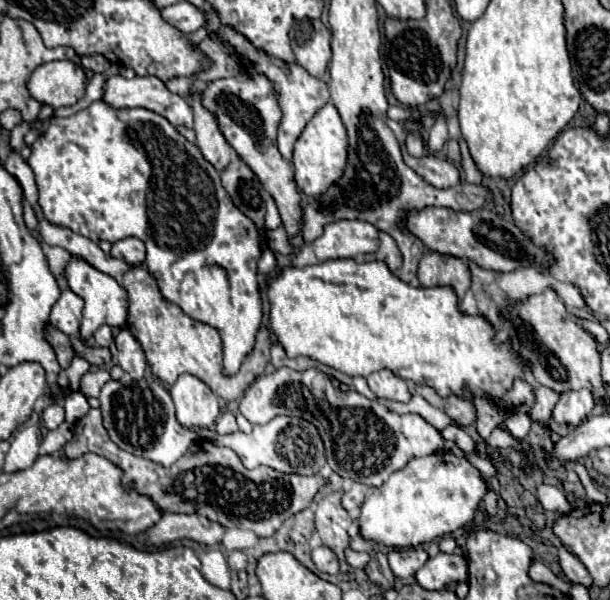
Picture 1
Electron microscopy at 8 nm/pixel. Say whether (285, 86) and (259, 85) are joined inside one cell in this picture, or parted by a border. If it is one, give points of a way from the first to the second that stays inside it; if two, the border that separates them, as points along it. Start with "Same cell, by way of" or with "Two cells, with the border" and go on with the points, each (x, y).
Two cells, with the border (245, 71), (250, 73), (255, 71), (261, 72), (271, 80), (278, 98), (280, 114), (282, 114), (276, 146), (279, 153), (286, 160), (291, 161)

